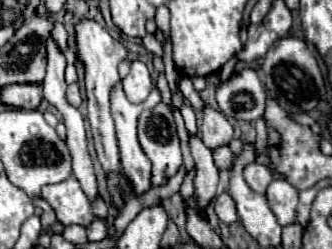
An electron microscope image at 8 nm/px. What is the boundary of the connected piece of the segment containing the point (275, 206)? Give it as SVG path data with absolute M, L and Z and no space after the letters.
M271 181L267 187L267 201L281 225L295 223L295 207L299 201L299 191L289 181Z

